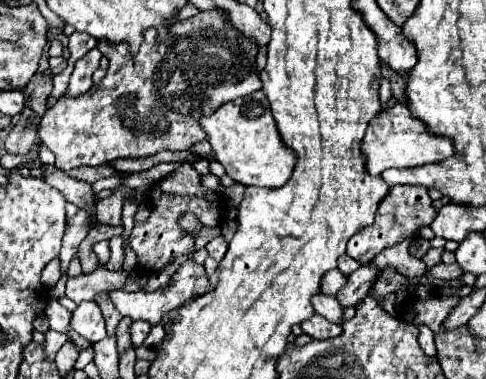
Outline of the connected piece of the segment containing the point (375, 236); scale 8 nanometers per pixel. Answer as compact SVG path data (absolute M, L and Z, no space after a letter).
M393 186L387 198L379 204L375 222L351 236L347 244L347 254L360 264L368 264L387 246L395 246L405 238L413 238L425 224L431 224L435 216L437 210L433 208L433 200L429 198L425 186Z

